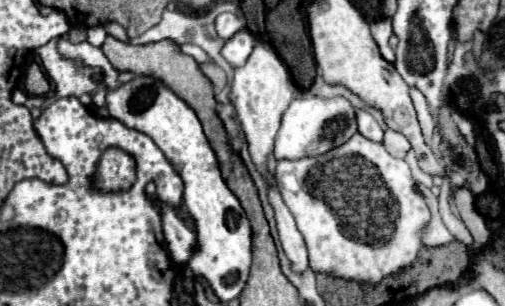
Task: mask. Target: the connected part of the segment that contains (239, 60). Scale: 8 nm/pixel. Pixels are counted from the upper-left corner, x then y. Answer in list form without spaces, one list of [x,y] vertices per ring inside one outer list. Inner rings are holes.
[[[239,32],[223,46],[223,58],[233,66],[239,68],[251,56],[251,50],[257,46],[257,40],[249,32]]]

